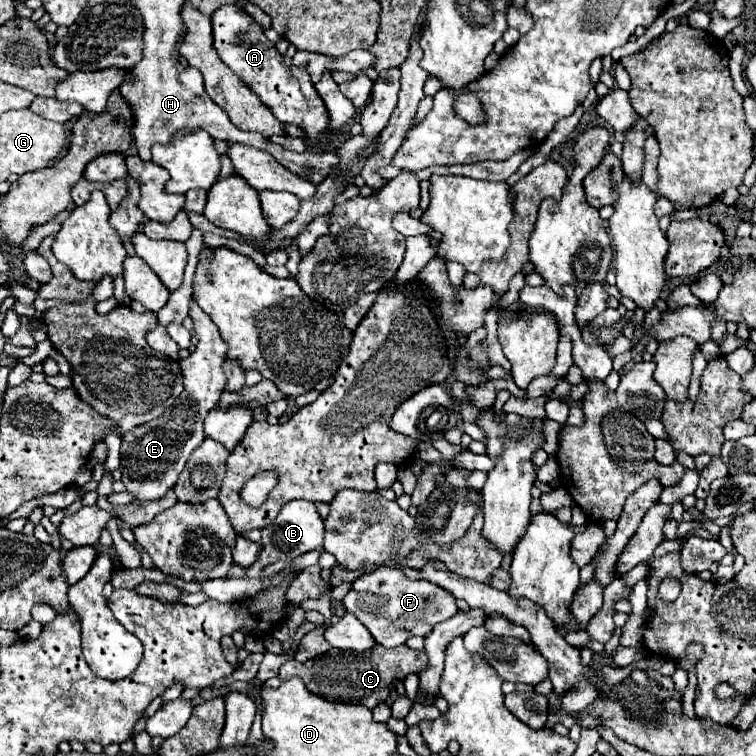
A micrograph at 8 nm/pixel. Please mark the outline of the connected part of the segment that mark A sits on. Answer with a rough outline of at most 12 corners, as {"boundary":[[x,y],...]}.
{"boundary":[[244,8],[212,14],[214,48],[284,124],[328,114],[304,68],[286,66]]}

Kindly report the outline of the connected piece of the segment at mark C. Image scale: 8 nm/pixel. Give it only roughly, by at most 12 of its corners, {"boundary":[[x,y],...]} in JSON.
{"boundary":[[408,646],[364,652],[330,648],[288,660],[324,700],[374,710],[396,682],[420,674],[428,656]]}

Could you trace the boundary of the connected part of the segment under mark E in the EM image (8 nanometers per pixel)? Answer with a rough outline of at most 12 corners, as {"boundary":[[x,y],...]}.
{"boundary":[[190,302],[196,350],[172,410],[122,436],[136,504],[174,486],[224,392],[226,344]]}

